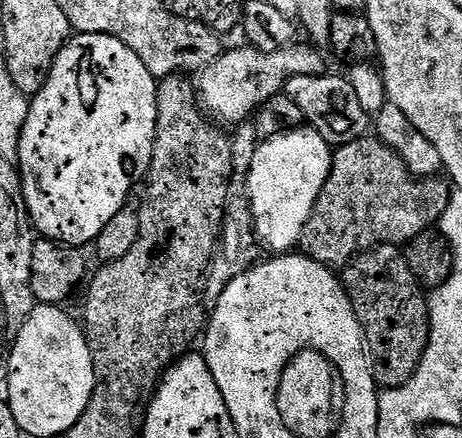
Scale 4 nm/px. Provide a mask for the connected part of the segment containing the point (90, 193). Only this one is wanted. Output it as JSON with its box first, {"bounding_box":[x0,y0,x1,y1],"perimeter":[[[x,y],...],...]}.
{"bounding_box":[18,33,158,246],"perimeter":[[[82,33],[76,34],[64,45],[64,49],[57,54],[52,63],[52,69],[48,80],[42,86],[37,96],[31,97],[28,105],[28,117],[24,123],[24,129],[20,135],[20,155],[18,157],[18,171],[20,173],[20,187],[24,198],[27,219],[33,229],[41,237],[57,241],[69,246],[91,245],[102,234],[102,226],[118,214],[128,203],[128,195],[132,187],[143,181],[148,175],[148,167],[154,154],[154,142],[156,141],[156,119],[158,118],[158,102],[156,101],[156,89],[158,80],[146,70],[142,59],[138,54],[130,50],[129,46],[123,45],[118,38],[108,37],[106,34]]]}

